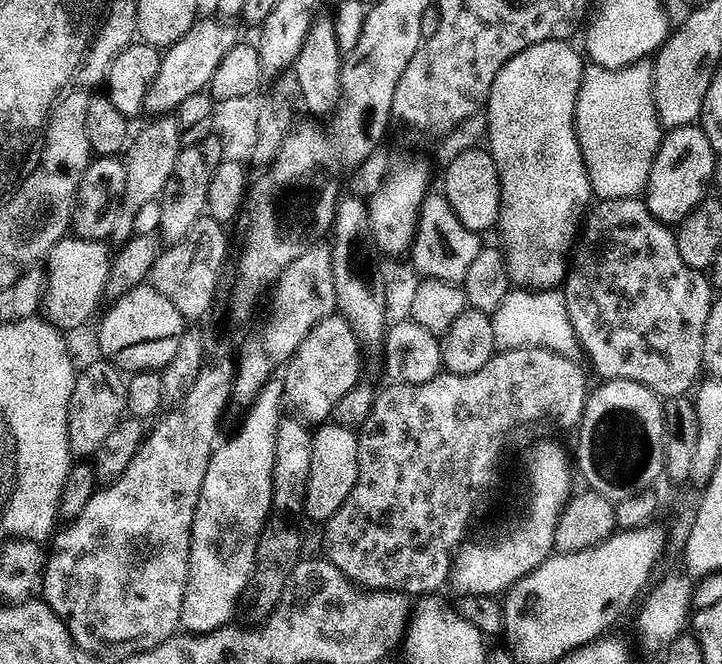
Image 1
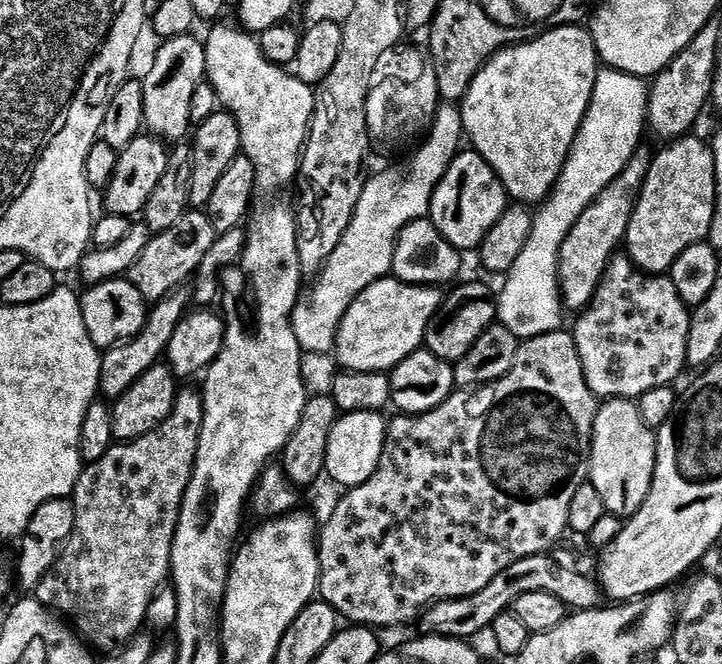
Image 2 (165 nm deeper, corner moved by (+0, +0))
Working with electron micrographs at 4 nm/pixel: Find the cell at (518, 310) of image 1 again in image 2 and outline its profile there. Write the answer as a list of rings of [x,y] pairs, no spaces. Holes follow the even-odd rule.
[[[607,66],[601,67],[600,71],[596,73],[596,82],[592,97],[590,98],[590,106],[584,115],[582,126],[578,130],[578,134],[572,143],[572,152],[568,156],[568,161],[564,164],[564,170],[560,175],[560,182],[553,189],[552,195],[539,207],[540,213],[535,213],[532,222],[532,233],[528,236],[526,246],[522,246],[522,254],[518,254],[518,258],[514,262],[514,266],[509,268],[506,275],[503,277],[504,289],[500,292],[500,304],[498,303],[498,320],[506,326],[506,330],[510,330],[521,341],[528,340],[531,336],[541,336],[547,332],[555,332],[561,327],[560,319],[566,316],[566,309],[562,303],[562,293],[560,290],[560,251],[562,250],[562,242],[570,234],[570,230],[578,222],[578,218],[582,218],[582,214],[586,209],[593,204],[598,198],[598,194],[602,194],[602,190],[606,190],[606,186],[610,186],[610,182],[614,182],[614,178],[618,178],[618,174],[622,174],[624,167],[632,160],[633,154],[637,148],[641,147],[642,140],[640,135],[643,134],[644,128],[646,132],[646,117],[648,115],[648,93],[650,91],[649,85],[645,83],[639,76],[631,76],[625,72],[620,72],[616,68],[609,68]]]

